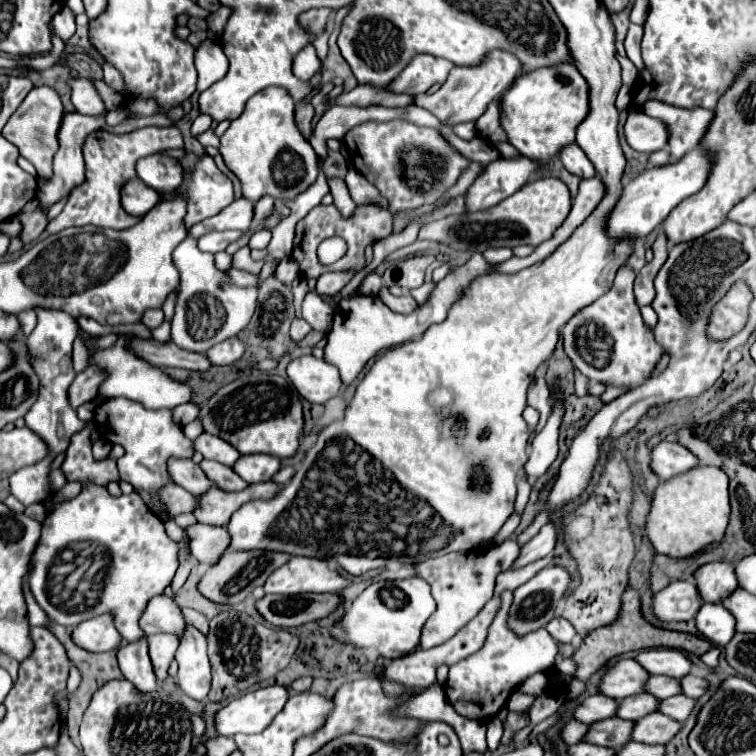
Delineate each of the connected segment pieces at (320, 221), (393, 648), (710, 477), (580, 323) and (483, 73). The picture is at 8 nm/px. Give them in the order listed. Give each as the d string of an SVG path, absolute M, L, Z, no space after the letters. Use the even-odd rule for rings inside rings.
M360 204L356 206L356 210L350 214L350 216L342 216L336 206L316 206L312 208L302 220L304 220L304 230L302 230L302 220L296 224L296 240L294 240L294 250L296 254L292 254L292 258L296 260L296 264L300 266L300 272L302 276L306 278L318 278L324 274L324 266L318 262L318 256L316 256L316 248L318 244L324 240L324 238L330 238L330 236L340 236L346 240L348 244L348 252L344 258L340 258L338 262L330 264L328 270L350 270L350 268L356 268L356 270L362 270L364 268L364 250L368 244L374 244L386 236L392 234L392 222L390 222L390 214L378 206L378 204Z
M414 576L406 580L378 580L360 592L342 618L332 628L334 640L356 648L376 648L384 658L402 658L420 640L420 628L436 610L426 580Z
M700 464L656 486L644 530L656 552L676 558L692 556L724 536L728 526L728 512L728 476L716 466Z
M622 264L616 272L614 286L608 294L578 310L562 330L564 352L586 378L598 380L610 386L640 386L646 378L650 378L656 362L664 354L660 344L654 340L652 330L648 330L642 322L640 308L634 302L632 282L634 270Z
M490 50L486 58L476 66L454 66L438 92L414 96L416 106L430 110L448 126L454 126L458 122L476 122L486 112L488 104L496 96L500 96L508 88L508 84L512 84L514 76L520 72L520 66L520 60L512 52Z

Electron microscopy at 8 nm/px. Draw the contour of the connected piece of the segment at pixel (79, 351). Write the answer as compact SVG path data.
M80 336L74 340L74 354L72 354L72 358L74 358L74 370L82 372L86 368L86 364L88 364L88 356L84 356L84 340Z

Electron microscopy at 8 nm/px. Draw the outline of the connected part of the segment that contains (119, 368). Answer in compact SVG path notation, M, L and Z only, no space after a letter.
M120 338L112 348L96 352L96 360L92 360L94 364L100 364L100 368L108 368L108 372L112 372L112 376L108 376L108 380L100 386L102 396L128 398L144 404L144 408L168 408L168 410L190 400L192 390L186 384L172 380L158 368L152 368L152 364L144 364L144 360L132 356L132 352L128 354L124 344L128 344L128 338Z

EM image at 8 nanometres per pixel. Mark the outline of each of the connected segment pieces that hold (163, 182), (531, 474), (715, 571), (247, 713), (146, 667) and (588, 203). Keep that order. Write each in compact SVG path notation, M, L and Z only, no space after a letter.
M152 154L152 156L140 158L136 164L136 174L142 178L144 184L148 184L160 194L162 192L172 194L172 188L180 188L182 184L180 162L164 154Z
M552 394L552 400L554 400L552 414L546 426L542 428L542 432L536 434L530 444L532 446L530 456L528 456L528 462L524 464L524 474L528 480L540 478L558 456L558 428L562 422L564 408L562 408L562 402L558 400L558 394Z
M710 562L694 572L698 594L704 602L720 602L732 594L738 584L734 578L734 566L730 562Z
M274 684L256 692L246 692L216 714L216 730L228 738L238 732L258 734L270 726L286 702L286 686Z
M146 636L136 642L128 642L126 646L120 646L118 664L124 678L128 678L136 688L140 688L142 692L156 690L156 676L152 672L152 662L148 656Z
M594 176L594 178L588 178L588 180L582 180L580 184L580 190L578 190L578 196L572 204L572 210L568 214L568 218L564 220L564 224L554 232L554 236L546 242L542 242L540 246L536 246L536 250L526 256L526 258L518 258L518 256L512 256L510 260L506 260L504 264L498 264L496 270L498 272L518 272L526 266L532 266L532 264L538 264L542 262L544 258L548 258L562 242L566 242L570 238L570 234L596 210L596 206L600 204L600 200L604 198L606 194L606 186L600 182L600 176Z

